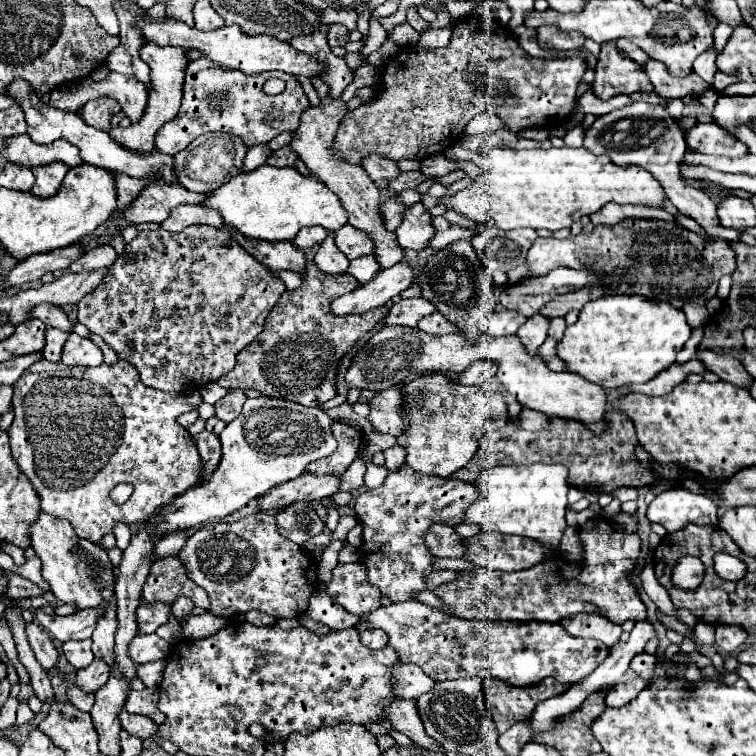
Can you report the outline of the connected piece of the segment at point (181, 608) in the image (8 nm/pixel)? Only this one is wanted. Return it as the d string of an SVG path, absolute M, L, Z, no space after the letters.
M179 597L175 603L173 603L173 617L177 619L179 627L183 629L183 623L185 623L185 617L193 615L193 601L187 599L187 597Z

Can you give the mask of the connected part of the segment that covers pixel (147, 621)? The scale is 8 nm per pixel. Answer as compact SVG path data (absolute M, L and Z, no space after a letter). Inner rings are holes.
M143 603L137 609L137 621L139 621L139 631L141 633L155 633L161 625L169 621L171 615L171 605L169 603Z

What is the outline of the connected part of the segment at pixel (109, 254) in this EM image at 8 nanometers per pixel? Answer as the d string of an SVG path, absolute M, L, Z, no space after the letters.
M99 245L87 253L83 253L79 259L75 259L69 269L73 273L83 273L83 271L97 271L97 269L105 269L115 261L117 253L111 245Z

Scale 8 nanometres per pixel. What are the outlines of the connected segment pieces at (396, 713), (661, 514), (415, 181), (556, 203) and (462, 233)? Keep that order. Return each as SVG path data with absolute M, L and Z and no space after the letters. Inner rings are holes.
M395 699L387 709L387 719L391 725L407 735L415 745L425 747L427 751L439 751L443 749L441 743L437 743L433 737L425 733L425 727L421 723L421 715L417 711L417 701L407 701L407 699Z
M675 487L657 495L647 507L647 519L663 525L667 533L679 531L689 523L717 525L719 521L717 505L709 497L695 495L683 487Z
M401 171L401 175L397 175L397 179L389 179L387 183L389 183L389 189L399 193L403 189L415 189L423 181L427 181L427 177L421 171Z
M491 147L479 153L477 161L481 173L463 191L455 195L445 195L439 199L439 205L445 209L453 209L459 215L475 223L485 223L485 197L489 207L489 219L495 221L503 231L511 231L517 227L531 229L549 229L557 231L569 227L581 215L591 215L599 211L605 203L631 203L631 205L647 205L661 207L663 203L663 187L661 183L641 167L619 167L607 155L593 155L585 147L551 147L551 149L533 149L533 151L515 151L503 147ZM473 189L481 191L481 195L473 197Z
M433 217L433 227L435 227L435 235L429 241L429 247L433 247L433 249L443 249L445 245L449 245L449 243L453 243L457 239L473 237L471 229L451 225L451 223L445 221L445 217Z

